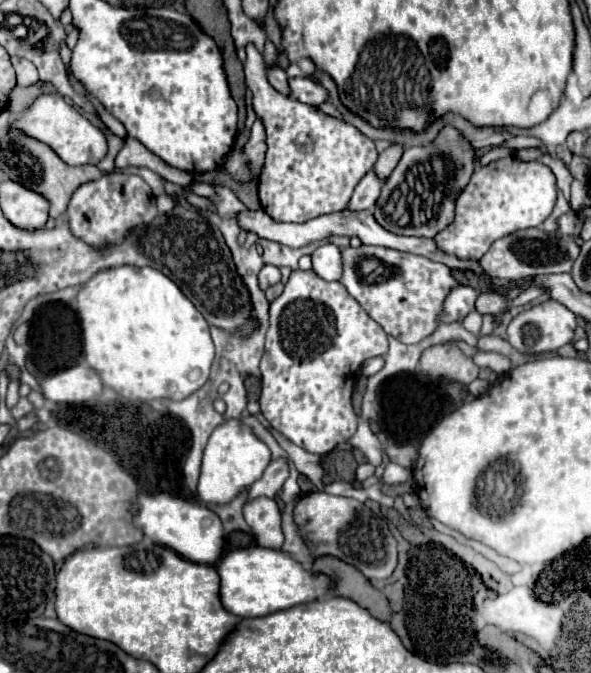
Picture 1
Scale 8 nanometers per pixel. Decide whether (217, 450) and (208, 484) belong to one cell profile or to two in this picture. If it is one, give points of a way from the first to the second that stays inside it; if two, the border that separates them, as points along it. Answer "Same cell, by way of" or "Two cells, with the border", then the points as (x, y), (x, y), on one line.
Same cell, by way of (212, 483)

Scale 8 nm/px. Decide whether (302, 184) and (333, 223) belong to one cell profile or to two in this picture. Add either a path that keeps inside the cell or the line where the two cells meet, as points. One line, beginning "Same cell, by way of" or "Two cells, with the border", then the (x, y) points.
Two cells, with the border (262, 209), (275, 220), (301, 223), (317, 218), (317, 216), (340, 212), (348, 207)

